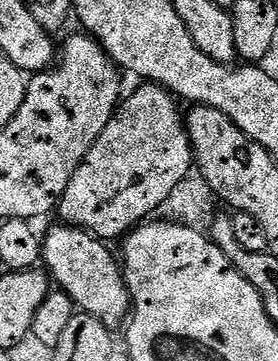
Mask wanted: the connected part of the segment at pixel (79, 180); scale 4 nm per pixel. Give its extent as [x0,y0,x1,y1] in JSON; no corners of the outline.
[59,84,195,240]

